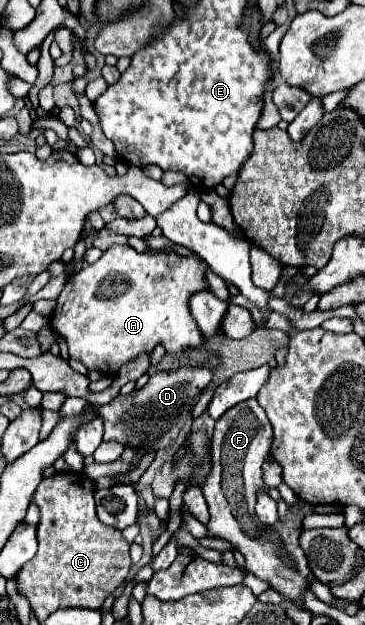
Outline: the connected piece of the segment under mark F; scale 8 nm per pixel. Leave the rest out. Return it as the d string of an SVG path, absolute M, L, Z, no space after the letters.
M258 400L240 402L240 406L234 406L232 410L228 410L228 414L222 414L216 420L216 428L212 434L212 472L202 488L210 508L210 520L206 528L210 536L232 542L236 550L244 554L248 572L266 580L284 598L304 608L304 594L312 592L310 580L314 574L300 548L298 536L302 534L304 516L312 514L314 508L308 506L308 502L288 506L286 518L278 520L276 526L266 526L264 530L260 528L262 524L254 514L256 492L264 486L262 462L270 454L272 438L272 424L268 422L268 416Z

